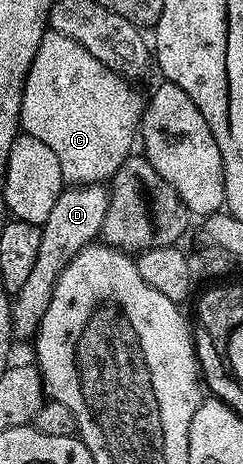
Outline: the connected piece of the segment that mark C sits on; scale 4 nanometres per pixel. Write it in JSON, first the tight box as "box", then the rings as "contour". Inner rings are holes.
{"box":[20,32,143,186],"contour":[[[47,32],[43,36],[43,40],[39,44],[39,52],[35,52],[35,60],[31,64],[29,75],[23,88],[20,129],[26,134],[35,136],[35,140],[43,140],[43,144],[47,144],[47,148],[51,148],[51,152],[55,152],[55,157],[59,160],[62,183],[69,186],[91,186],[106,183],[109,179],[112,179],[113,173],[121,167],[123,160],[127,160],[130,154],[134,153],[135,143],[138,141],[141,128],[143,98],[140,98],[129,86],[132,85],[126,79],[119,77],[115,72],[111,72],[103,64],[99,64],[99,60],[95,60],[95,56],[91,56],[91,52],[87,52],[87,48],[78,44],[75,40],[52,32]]]}

